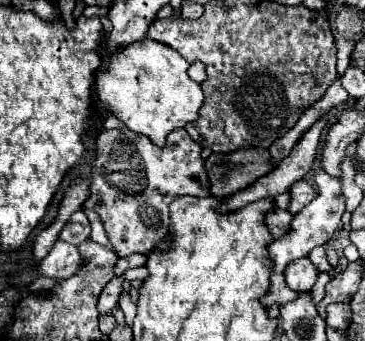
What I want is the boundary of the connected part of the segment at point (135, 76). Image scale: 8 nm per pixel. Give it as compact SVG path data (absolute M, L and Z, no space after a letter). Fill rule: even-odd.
M106 40L98 46L98 56L102 62L106 62L104 70L96 72L96 94L100 102L104 102L130 130L148 136L154 144L164 144L166 136L176 130L186 126L188 122L198 118L198 110L202 106L204 94L200 90L200 84L196 84L188 74L188 60L182 60L174 48L166 48L164 44L158 44L156 40L140 40L138 44L124 44L124 48L114 48L110 50L106 46Z

